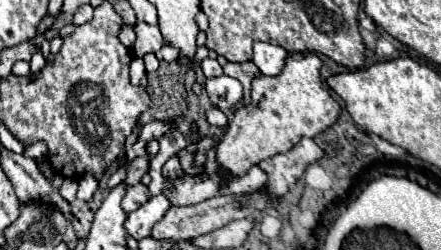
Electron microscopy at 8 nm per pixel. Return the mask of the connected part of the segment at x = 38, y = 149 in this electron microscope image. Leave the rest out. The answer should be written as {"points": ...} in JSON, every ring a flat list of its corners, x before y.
{"points":[[42,141,32,144,25,150,25,156,29,156,29,158,33,159,44,158,47,156,47,153,48,153,47,146]]}

